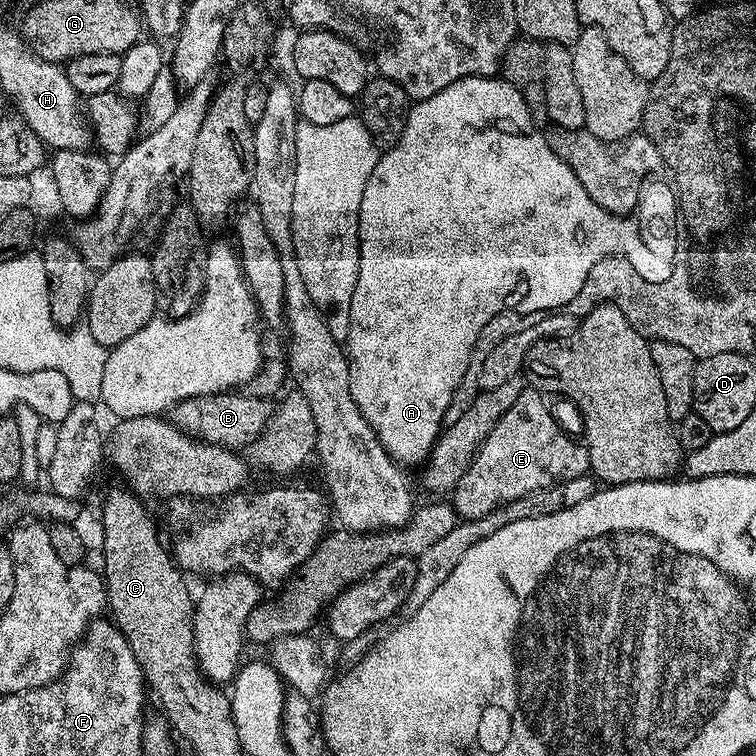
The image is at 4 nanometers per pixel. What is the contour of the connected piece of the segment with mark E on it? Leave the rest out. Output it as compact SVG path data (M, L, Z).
M526 386L522 394L518 394L518 402L498 418L498 426L490 430L486 442L478 450L478 454L472 460L472 465L462 474L458 486L450 494L450 503L456 510L460 520L473 520L482 518L482 514L490 514L490 510L500 508L506 502L514 502L531 492L537 492L540 488L550 488L561 478L570 476L587 476L590 469L588 466L588 449L579 439L571 440L560 429L558 421L552 417L548 404L537 389Z

